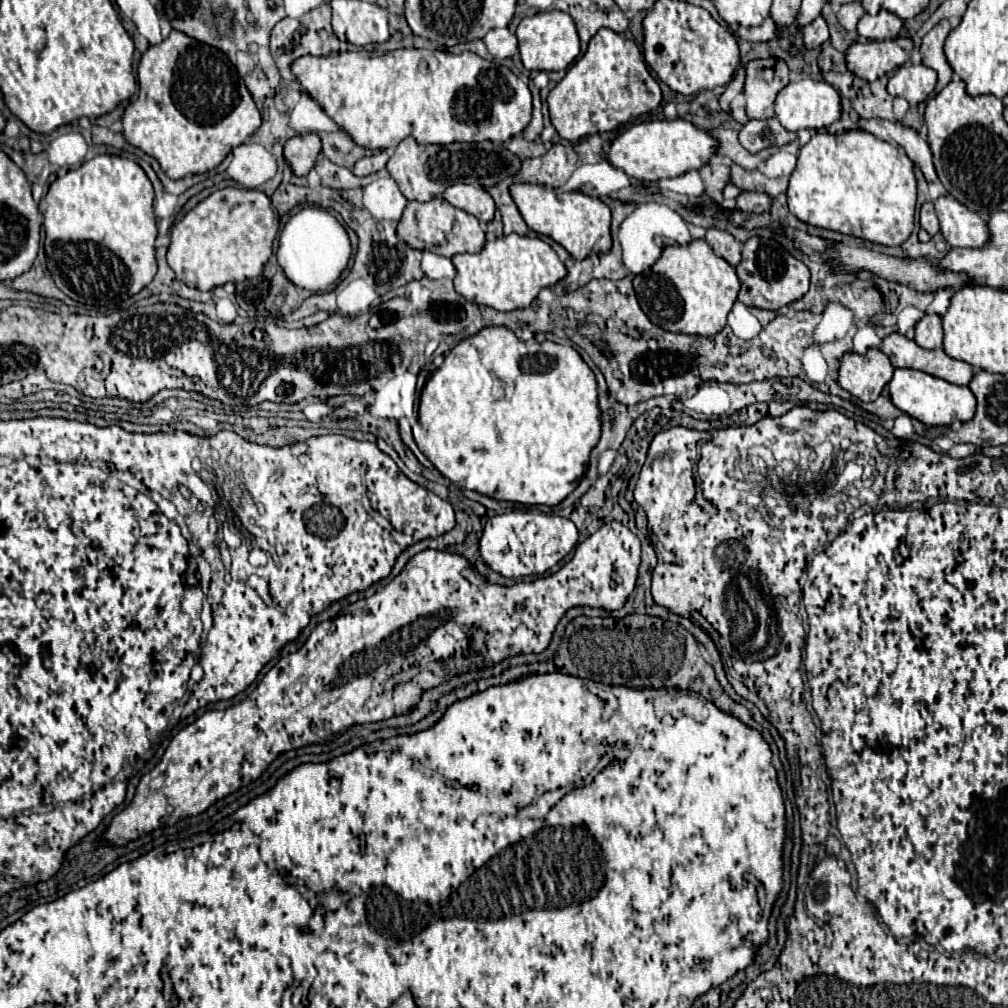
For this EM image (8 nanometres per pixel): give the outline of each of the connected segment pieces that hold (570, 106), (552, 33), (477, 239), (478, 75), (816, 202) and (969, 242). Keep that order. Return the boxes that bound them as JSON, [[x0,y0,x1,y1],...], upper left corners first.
[[547,30,661,142],[517,10,581,72],[397,198,485,258],[293,50,531,150],[787,130,917,246],[933,196,987,248]]

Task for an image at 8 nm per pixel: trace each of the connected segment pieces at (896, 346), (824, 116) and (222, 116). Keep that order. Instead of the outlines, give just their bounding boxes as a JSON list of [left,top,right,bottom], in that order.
[[877,332,973,386],[775,78,841,132],[121,30,261,180]]

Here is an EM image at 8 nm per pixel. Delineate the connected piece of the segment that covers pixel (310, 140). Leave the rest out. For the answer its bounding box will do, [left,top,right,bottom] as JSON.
[285,134,321,176]

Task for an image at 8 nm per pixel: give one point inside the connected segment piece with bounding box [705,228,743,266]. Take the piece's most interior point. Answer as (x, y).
(723, 244)

